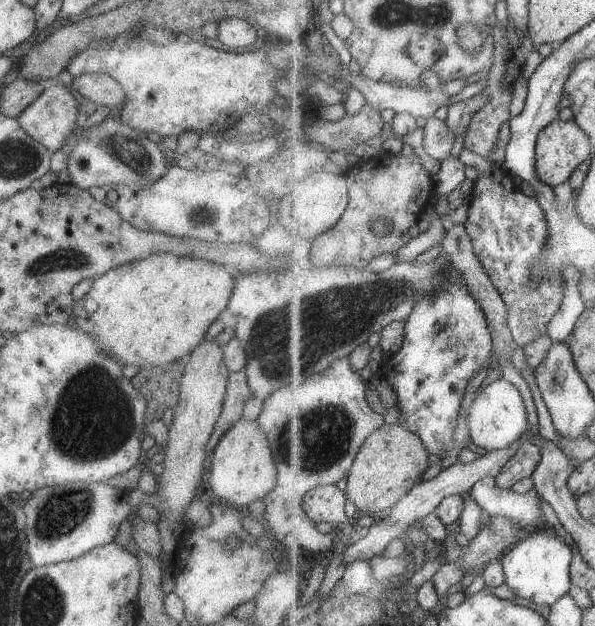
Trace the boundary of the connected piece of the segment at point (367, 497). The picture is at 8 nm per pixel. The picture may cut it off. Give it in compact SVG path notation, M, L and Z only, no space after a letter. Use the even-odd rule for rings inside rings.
M401 421L385 424L367 440L352 467L347 486L350 501L357 507L358 514L379 515L409 495L421 483L427 467L429 450L422 436Z

